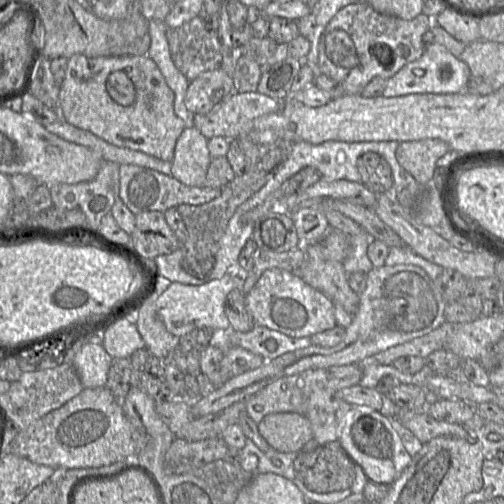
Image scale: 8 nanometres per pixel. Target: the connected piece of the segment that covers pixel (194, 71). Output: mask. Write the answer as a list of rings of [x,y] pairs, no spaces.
[[[201,16],[178,28],[168,29],[167,34],[173,62],[189,81],[221,66],[222,52],[217,32],[207,30]]]

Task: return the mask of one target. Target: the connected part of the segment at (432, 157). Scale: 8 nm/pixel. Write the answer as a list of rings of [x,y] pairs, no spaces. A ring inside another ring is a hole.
[[[440,139],[403,141],[396,149],[396,159],[423,187],[432,180],[437,160],[449,150],[449,145]]]

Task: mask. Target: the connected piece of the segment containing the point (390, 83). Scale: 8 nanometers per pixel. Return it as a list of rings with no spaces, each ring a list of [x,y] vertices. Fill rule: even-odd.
[[[434,41],[426,45],[419,59],[405,64],[395,75],[387,79],[382,96],[397,97],[415,93],[447,94],[467,91],[469,78],[468,65]]]

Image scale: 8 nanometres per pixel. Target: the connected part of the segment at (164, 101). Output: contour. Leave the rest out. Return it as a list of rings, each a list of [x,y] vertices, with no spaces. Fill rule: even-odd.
[[[74,54],[68,58],[60,86],[58,113],[69,124],[89,131],[106,142],[172,162],[176,142],[186,128],[174,111],[175,95],[156,63],[148,56],[99,56]]]

